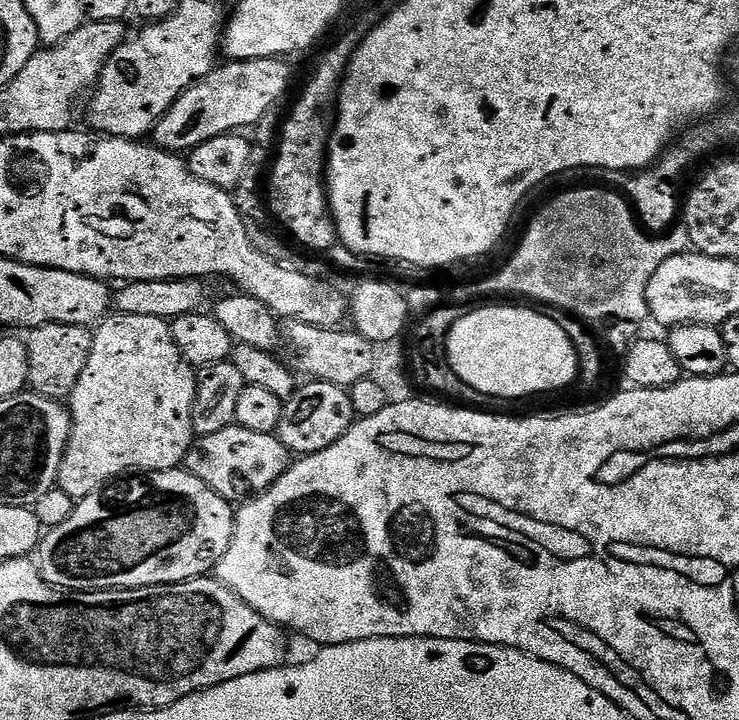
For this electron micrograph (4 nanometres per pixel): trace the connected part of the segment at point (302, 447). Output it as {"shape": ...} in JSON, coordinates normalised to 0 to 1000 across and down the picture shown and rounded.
{"shape":[[[419,528],[414,532],[417,533],[410,532],[394,556],[386,560],[383,582],[373,599],[378,615],[395,631],[421,631],[441,625],[448,617],[461,611],[479,588],[476,553],[467,540],[438,529]]]}

